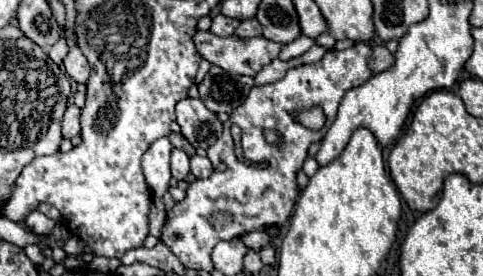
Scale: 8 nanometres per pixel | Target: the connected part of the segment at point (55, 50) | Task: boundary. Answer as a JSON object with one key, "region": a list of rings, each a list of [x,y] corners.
{"region":[[[61,35],[61,39],[57,41],[57,45],[51,45],[49,49],[45,49],[47,55],[55,61],[55,63],[61,63],[63,57],[67,55],[67,45],[65,45],[65,35]]]}

